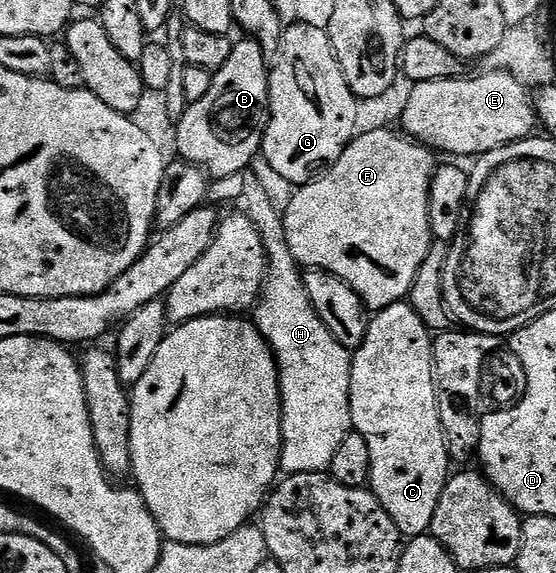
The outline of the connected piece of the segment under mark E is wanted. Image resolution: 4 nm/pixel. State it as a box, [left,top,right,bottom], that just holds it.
[402,70,537,157]

